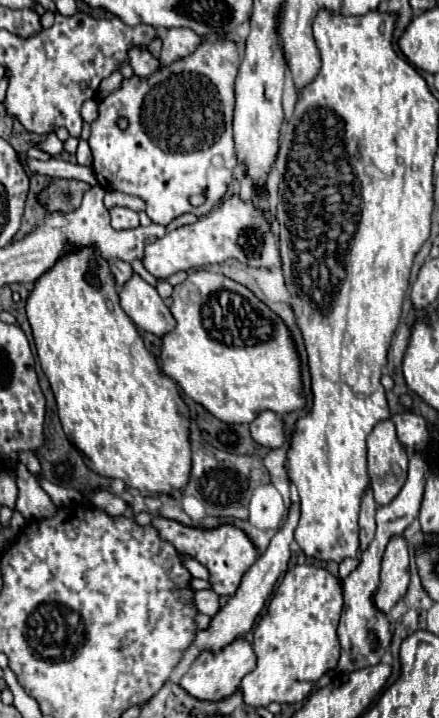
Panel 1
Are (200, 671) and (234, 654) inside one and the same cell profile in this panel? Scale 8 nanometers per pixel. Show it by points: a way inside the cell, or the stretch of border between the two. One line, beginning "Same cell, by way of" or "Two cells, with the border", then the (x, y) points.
Same cell, by way of (209, 668), (215, 667), (230, 665)

